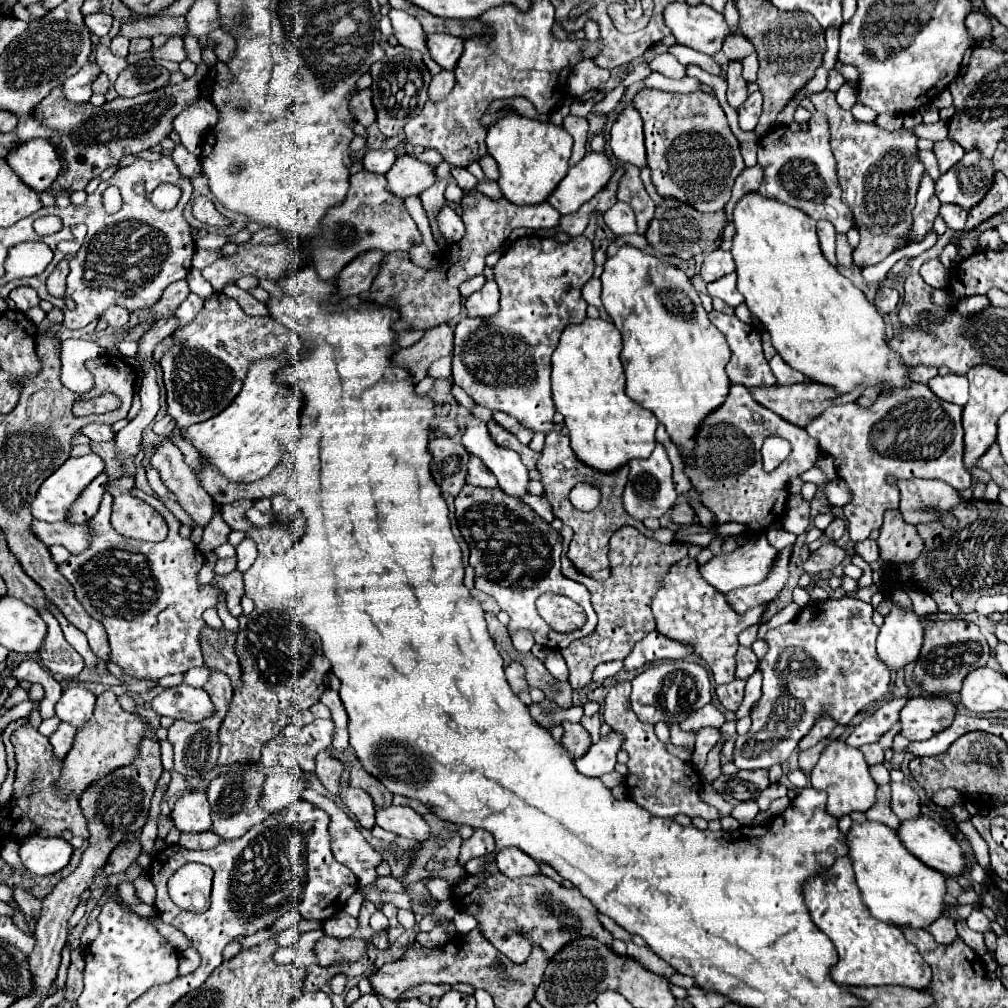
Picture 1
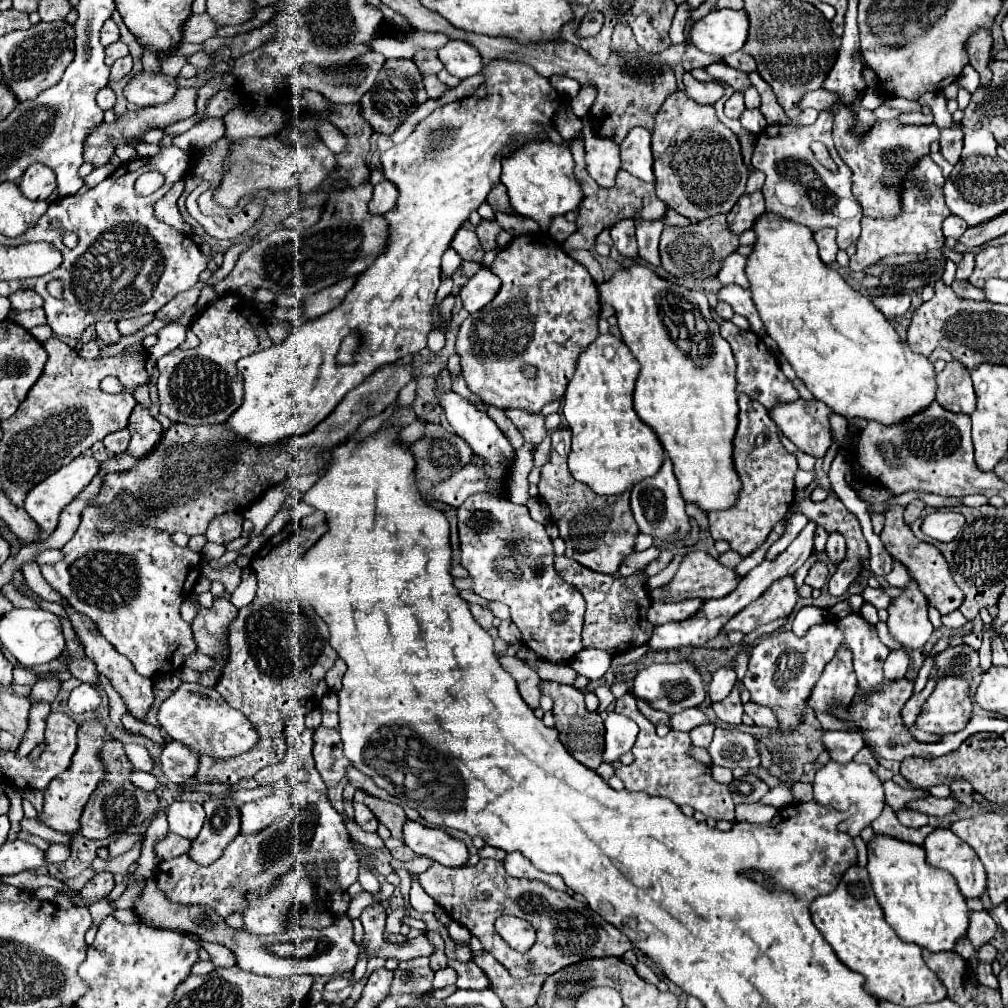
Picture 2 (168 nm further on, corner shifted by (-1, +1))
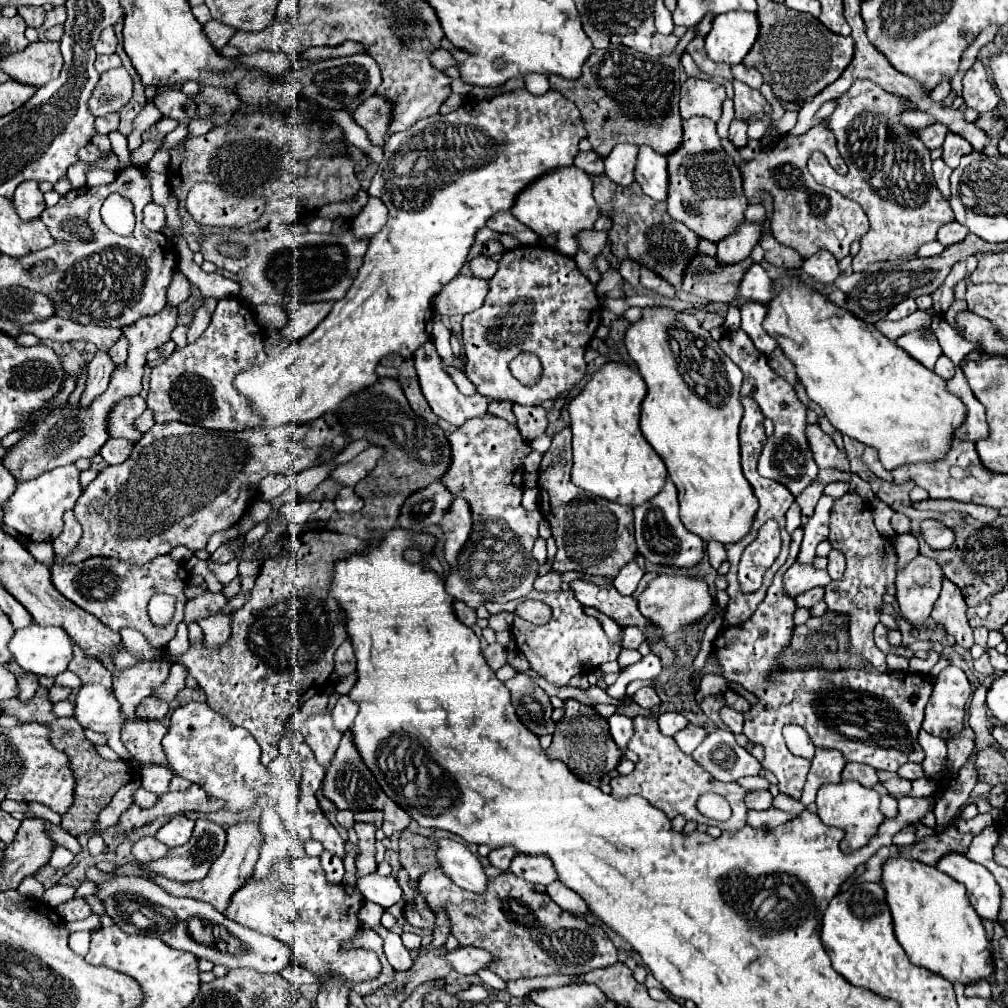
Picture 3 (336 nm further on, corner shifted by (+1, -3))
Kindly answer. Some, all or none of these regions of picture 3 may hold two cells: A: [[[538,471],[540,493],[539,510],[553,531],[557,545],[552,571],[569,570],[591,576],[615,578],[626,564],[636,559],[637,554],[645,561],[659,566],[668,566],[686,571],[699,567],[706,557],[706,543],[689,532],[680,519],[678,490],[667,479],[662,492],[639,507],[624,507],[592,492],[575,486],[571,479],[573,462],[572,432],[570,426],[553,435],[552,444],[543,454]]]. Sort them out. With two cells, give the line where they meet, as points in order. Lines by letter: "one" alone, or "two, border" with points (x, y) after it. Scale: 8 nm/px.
A: two, border (633, 508), (633, 537), (637, 553)

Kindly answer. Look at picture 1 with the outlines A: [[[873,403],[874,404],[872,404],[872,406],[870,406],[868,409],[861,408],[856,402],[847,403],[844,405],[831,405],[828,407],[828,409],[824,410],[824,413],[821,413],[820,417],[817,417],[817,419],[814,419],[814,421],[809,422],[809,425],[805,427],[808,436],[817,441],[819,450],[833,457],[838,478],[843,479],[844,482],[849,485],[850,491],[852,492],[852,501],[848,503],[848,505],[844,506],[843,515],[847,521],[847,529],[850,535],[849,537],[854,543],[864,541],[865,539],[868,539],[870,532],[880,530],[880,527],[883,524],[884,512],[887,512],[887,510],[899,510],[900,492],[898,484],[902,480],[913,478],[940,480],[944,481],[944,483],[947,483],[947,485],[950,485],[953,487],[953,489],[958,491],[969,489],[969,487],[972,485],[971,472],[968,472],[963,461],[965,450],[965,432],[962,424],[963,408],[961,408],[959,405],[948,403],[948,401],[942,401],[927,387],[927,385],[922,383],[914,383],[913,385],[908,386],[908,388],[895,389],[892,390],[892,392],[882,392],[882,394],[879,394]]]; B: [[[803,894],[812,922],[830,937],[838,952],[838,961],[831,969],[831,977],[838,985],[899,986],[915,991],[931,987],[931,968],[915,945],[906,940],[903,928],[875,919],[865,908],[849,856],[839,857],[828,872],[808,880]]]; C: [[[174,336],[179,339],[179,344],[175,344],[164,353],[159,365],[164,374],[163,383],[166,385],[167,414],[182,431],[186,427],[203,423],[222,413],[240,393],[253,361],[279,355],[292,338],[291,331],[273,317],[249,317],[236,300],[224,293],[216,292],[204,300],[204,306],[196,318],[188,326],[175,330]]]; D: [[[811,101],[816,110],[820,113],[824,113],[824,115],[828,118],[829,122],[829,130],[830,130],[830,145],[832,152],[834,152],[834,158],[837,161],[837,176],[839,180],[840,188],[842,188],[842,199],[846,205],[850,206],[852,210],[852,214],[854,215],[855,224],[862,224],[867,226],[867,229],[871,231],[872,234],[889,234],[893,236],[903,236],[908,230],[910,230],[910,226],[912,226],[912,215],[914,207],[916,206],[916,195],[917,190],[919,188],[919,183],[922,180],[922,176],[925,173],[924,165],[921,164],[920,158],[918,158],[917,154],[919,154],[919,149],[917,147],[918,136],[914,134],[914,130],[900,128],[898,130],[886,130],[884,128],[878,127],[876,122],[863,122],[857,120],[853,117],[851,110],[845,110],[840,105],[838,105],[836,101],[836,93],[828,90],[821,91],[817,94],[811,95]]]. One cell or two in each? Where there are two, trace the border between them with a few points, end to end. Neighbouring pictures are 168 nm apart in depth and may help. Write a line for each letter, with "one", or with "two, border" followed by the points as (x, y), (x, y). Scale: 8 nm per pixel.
A: one
B: one
C: one
D: one

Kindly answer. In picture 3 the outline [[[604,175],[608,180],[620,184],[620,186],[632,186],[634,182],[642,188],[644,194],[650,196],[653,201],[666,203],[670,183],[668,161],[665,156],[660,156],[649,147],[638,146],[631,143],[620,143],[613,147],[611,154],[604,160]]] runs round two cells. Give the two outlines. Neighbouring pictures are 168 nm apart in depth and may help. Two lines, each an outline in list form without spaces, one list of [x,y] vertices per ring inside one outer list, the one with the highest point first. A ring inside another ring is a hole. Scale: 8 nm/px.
[[[620,143],[613,147],[611,154],[604,160],[604,175],[620,186],[632,186],[640,147],[631,143]]]
[[[640,146],[634,178],[644,194],[650,196],[653,201],[666,203],[670,172],[665,156],[660,156],[649,147]]]

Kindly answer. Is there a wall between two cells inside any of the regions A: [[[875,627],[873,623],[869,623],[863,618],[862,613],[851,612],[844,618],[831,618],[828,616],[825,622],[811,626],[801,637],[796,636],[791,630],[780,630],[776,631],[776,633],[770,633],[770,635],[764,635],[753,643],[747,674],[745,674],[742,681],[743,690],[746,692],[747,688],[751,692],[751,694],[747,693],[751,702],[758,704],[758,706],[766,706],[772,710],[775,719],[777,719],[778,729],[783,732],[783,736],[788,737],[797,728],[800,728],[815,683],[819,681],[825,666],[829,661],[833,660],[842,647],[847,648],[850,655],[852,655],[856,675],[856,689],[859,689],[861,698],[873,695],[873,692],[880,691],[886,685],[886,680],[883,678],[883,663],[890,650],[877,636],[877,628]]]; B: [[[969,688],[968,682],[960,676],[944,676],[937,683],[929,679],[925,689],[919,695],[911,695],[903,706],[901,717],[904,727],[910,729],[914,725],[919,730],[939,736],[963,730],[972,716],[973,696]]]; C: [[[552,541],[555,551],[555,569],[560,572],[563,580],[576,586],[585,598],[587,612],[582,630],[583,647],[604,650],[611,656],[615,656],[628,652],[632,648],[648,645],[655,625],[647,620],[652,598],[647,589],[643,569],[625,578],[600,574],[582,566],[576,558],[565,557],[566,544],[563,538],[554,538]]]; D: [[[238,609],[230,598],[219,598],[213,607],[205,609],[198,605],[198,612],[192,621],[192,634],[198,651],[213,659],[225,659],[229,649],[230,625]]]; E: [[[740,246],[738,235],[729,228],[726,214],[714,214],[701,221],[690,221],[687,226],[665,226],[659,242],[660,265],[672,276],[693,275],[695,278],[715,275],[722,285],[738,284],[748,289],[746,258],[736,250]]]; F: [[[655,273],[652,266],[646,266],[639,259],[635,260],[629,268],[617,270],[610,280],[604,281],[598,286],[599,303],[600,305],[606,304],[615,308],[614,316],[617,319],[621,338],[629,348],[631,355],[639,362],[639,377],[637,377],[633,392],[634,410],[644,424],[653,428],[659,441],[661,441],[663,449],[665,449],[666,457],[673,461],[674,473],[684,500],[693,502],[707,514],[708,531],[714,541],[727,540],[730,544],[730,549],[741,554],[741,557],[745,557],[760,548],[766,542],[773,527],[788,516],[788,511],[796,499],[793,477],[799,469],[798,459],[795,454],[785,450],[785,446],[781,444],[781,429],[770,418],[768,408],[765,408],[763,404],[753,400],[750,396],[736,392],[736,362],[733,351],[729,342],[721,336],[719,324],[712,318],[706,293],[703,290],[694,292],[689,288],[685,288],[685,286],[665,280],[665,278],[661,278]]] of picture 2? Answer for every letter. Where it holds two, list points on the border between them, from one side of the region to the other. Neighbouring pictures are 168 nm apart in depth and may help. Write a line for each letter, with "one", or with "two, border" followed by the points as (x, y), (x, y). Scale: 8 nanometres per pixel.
A: one
B: two, border (936, 683), (920, 706), (920, 710), (914, 719), (914, 725)
C: one
D: one
E: two, border (735, 251), (731, 251), (720, 262), (716, 275)
F: two, border (738, 393), (731, 461), (740, 481), (739, 491), (729, 507), (706, 513)

